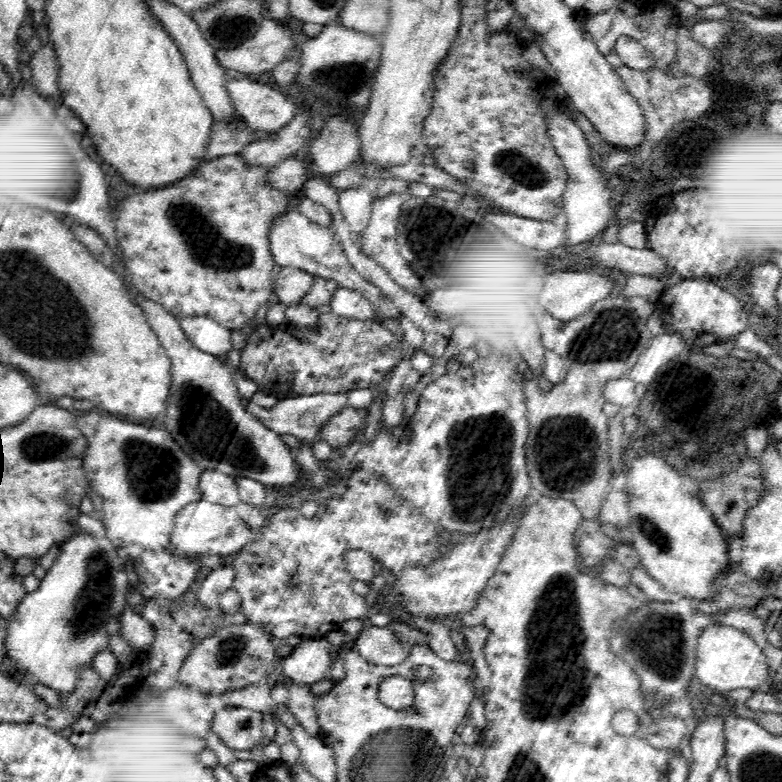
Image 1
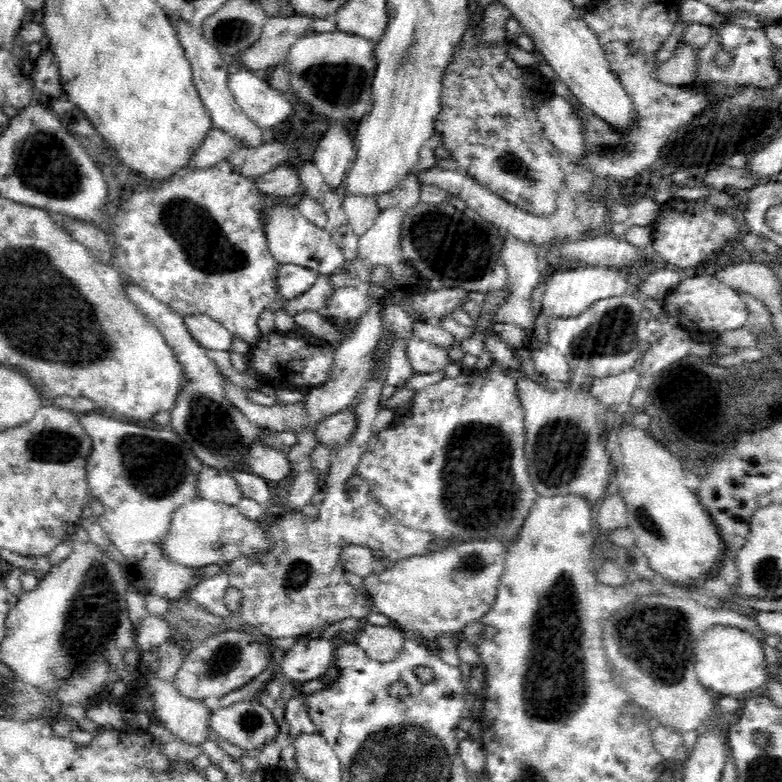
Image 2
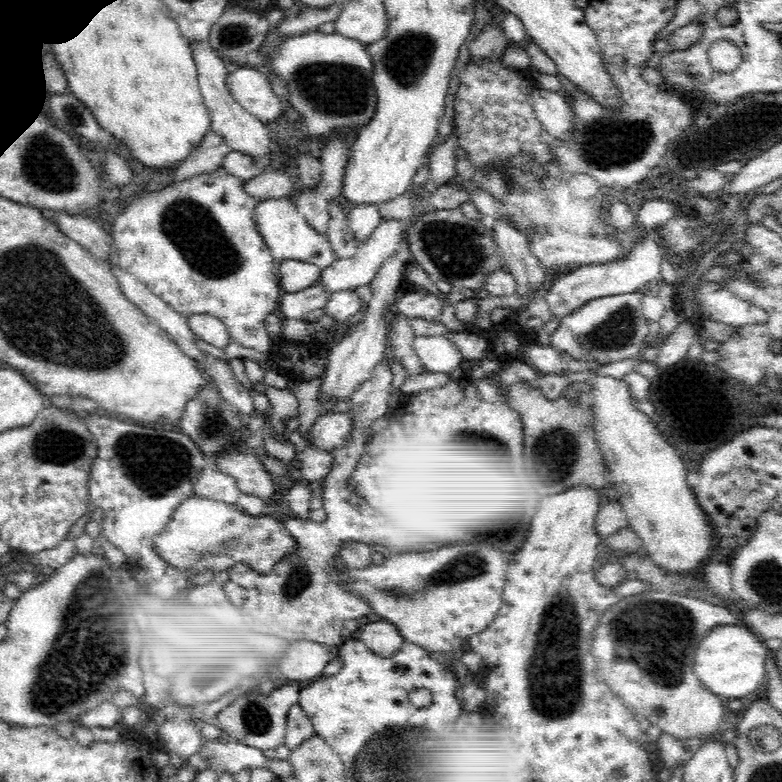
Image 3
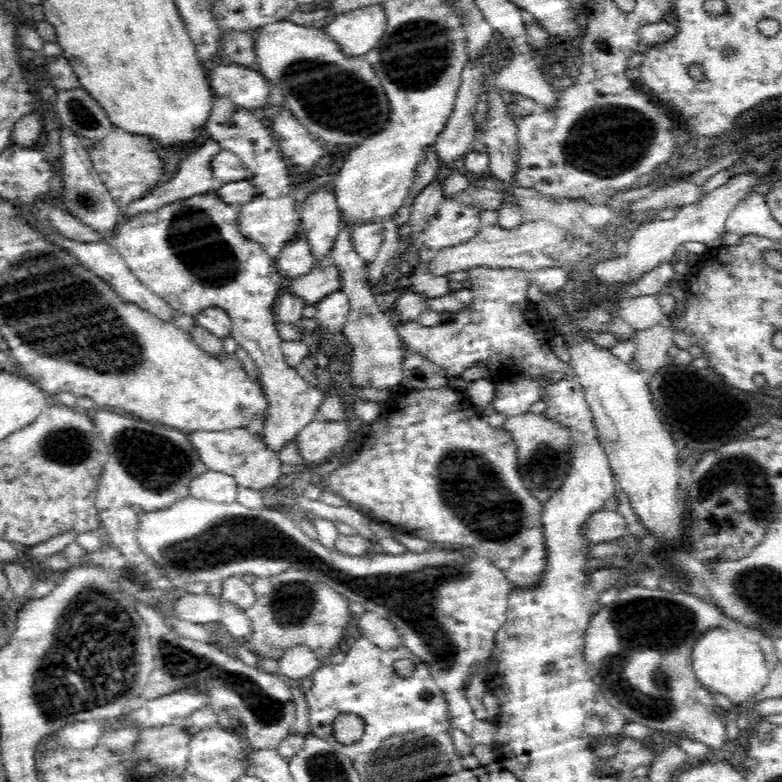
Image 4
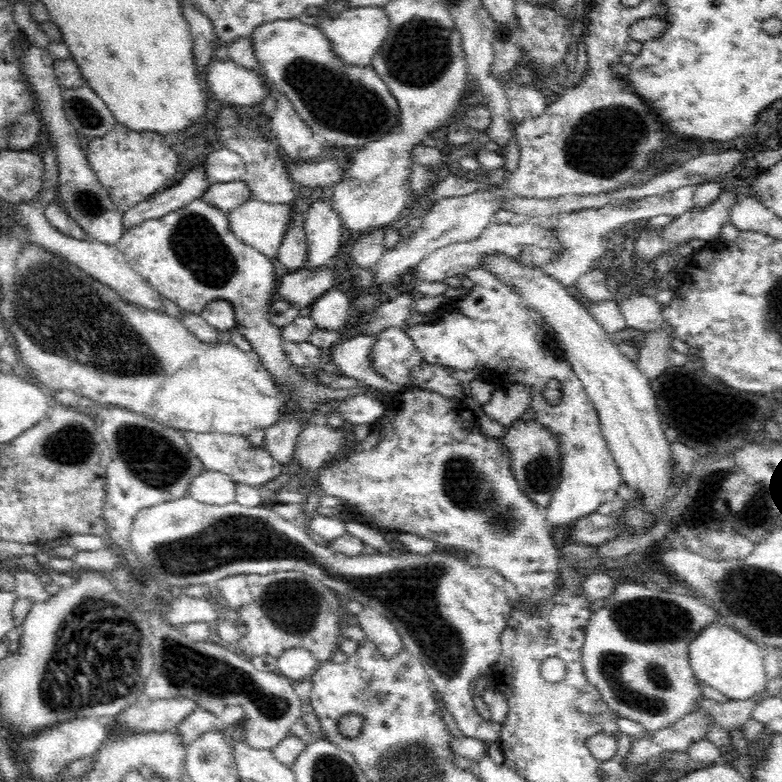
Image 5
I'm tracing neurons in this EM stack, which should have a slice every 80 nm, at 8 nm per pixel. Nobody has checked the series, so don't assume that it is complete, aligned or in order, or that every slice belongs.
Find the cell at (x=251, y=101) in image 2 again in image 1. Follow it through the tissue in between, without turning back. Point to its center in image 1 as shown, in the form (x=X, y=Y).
(x=265, y=108)

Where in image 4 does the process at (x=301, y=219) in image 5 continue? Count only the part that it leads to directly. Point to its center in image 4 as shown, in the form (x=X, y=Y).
(x=296, y=260)

